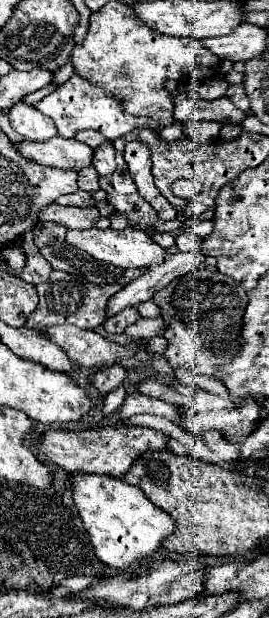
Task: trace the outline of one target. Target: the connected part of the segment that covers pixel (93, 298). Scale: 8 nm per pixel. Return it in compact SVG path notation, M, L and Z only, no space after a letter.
M127 269L123 273L123 279L119 283L113 283L113 285L93 285L93 283L87 283L85 279L81 279L81 277L75 277L75 275L69 275L69 273L63 273L63 271L53 271L49 281L37 285L39 305L29 315L25 327L29 327L29 329L49 329L49 327L55 327L55 325L71 323L71 325L85 327L85 329L95 329L97 325L103 323L103 313L105 313L109 297L113 293L117 293L129 281L143 275L145 271L147 269Z

